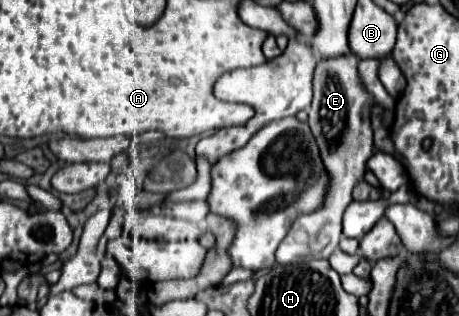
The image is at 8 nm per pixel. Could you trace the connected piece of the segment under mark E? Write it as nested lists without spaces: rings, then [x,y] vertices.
[[[351,53],[343,55],[343,59],[323,59],[323,63],[317,63],[315,67],[309,127],[317,139],[323,163],[331,175],[331,185],[323,207],[317,213],[297,217],[289,235],[281,241],[277,249],[277,263],[281,265],[295,263],[305,255],[327,259],[333,253],[341,237],[343,211],[353,201],[351,191],[355,183],[363,179],[367,159],[373,155],[375,147],[371,129],[371,109],[375,105],[375,99],[365,89],[357,71],[357,63],[359,59]]]

